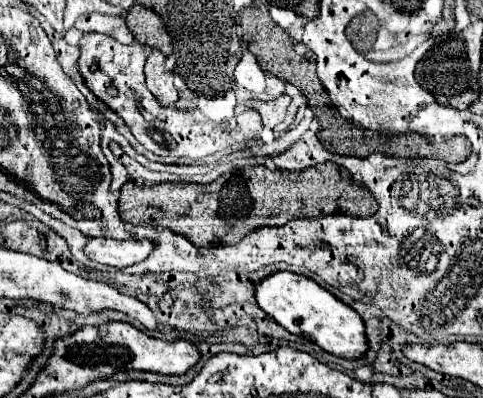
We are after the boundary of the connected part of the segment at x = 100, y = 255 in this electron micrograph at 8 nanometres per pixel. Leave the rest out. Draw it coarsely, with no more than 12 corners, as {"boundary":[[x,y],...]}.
{"boundary":[[109,237],[87,241],[91,261],[121,269],[143,261],[153,243]]}

